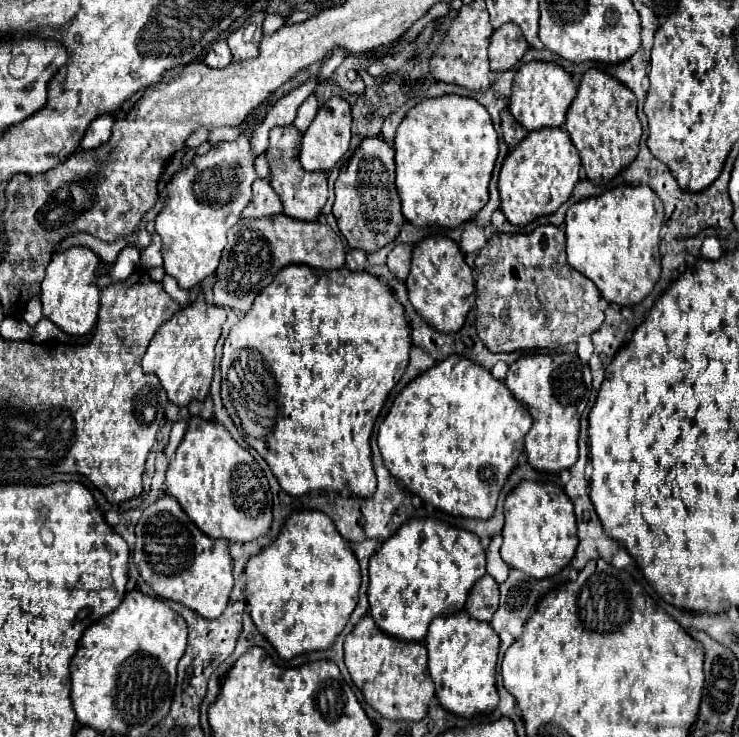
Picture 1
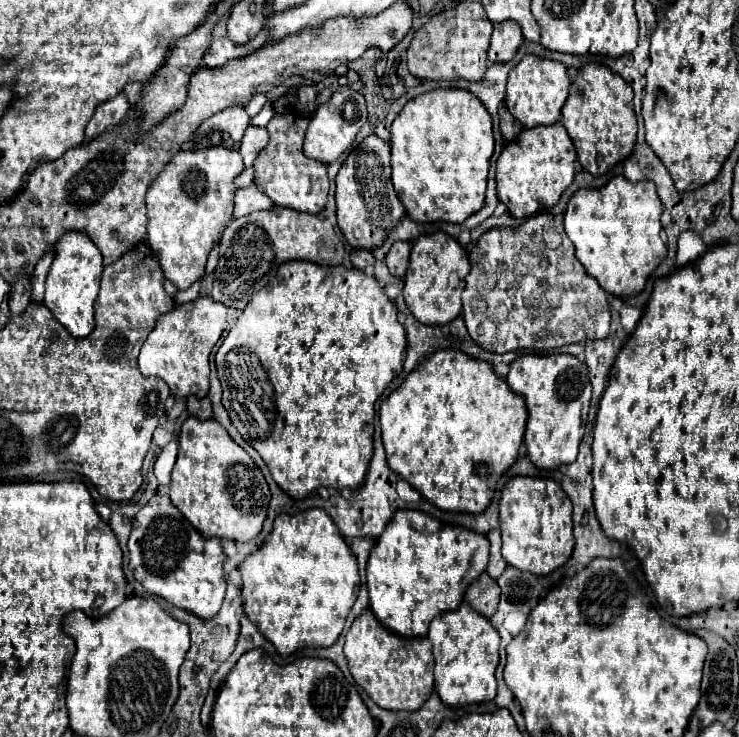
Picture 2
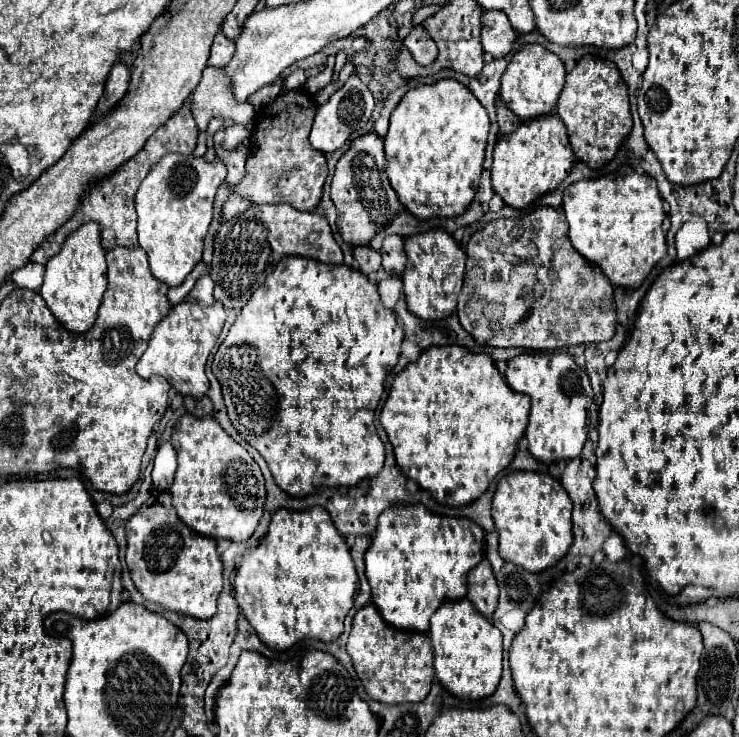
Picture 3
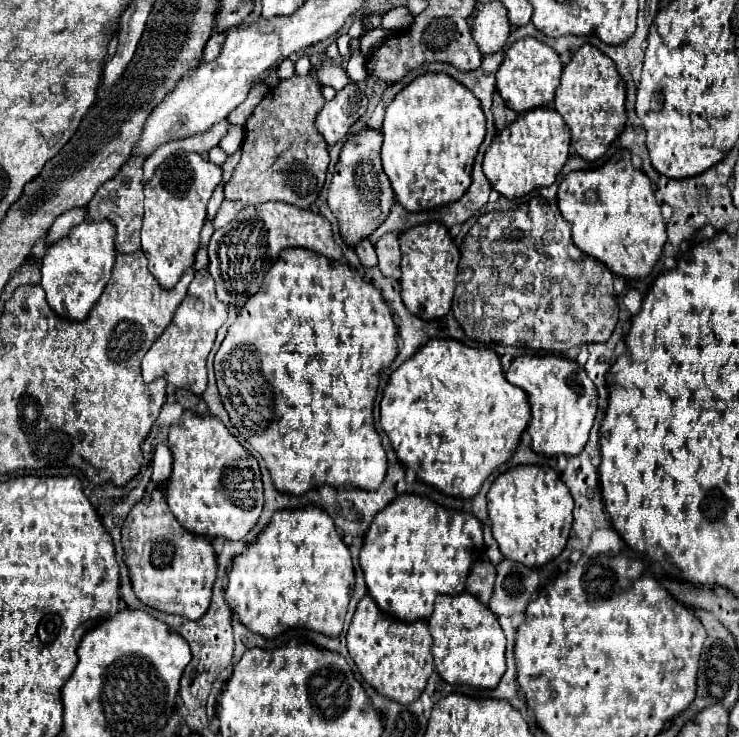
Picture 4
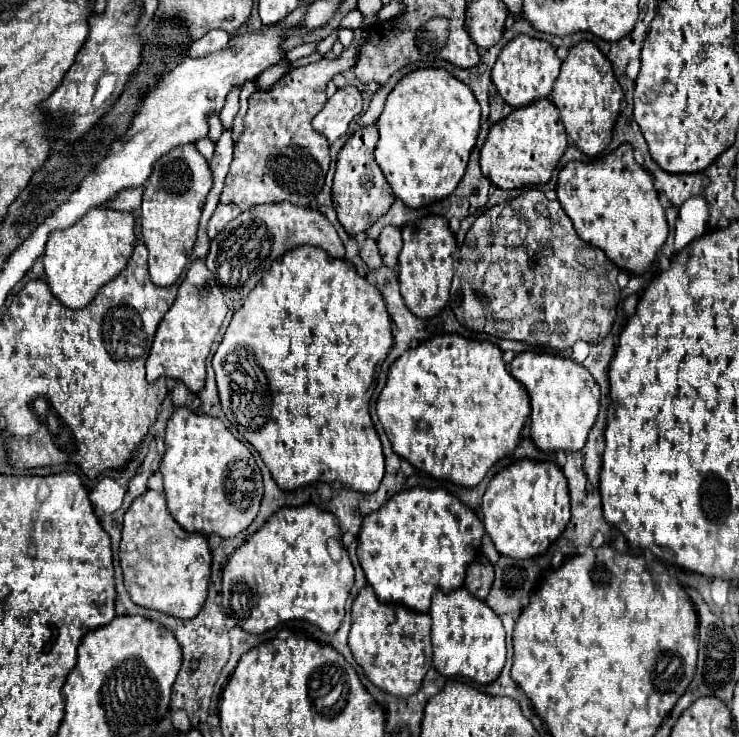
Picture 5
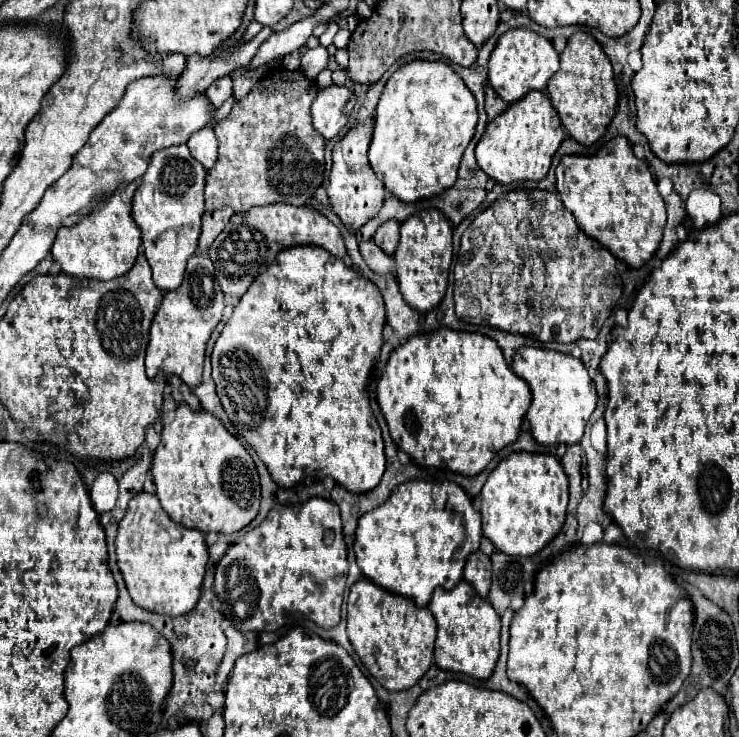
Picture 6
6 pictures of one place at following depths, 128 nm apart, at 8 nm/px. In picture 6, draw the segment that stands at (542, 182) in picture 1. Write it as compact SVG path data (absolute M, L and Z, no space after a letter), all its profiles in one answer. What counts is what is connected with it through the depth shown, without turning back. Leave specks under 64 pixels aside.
M528 92L522 100L510 104L496 120L488 122L480 142L476 144L476 160L480 168L500 184L518 180L542 180L550 168L552 156L564 140L558 112L544 92Z

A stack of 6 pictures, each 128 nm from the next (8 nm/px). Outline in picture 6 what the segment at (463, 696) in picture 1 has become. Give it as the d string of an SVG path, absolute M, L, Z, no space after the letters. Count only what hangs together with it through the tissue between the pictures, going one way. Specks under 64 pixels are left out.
M460 580L460 584L456 584L456 588L452 590L436 588L428 608L438 622L434 652L436 664L442 670L462 672L478 680L490 678L500 656L500 616L496 614L492 604L488 604L488 600L484 600L482 596L476 596L474 588L466 580Z

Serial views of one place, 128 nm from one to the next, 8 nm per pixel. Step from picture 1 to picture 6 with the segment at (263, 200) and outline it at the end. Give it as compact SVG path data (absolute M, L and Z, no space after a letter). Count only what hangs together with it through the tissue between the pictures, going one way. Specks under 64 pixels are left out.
M222 208L222 210L206 212L202 216L202 234L200 234L200 242L198 242L200 252L206 252L210 248L210 244L224 230L224 226L228 224L228 220L230 220L232 214L234 214L232 208Z

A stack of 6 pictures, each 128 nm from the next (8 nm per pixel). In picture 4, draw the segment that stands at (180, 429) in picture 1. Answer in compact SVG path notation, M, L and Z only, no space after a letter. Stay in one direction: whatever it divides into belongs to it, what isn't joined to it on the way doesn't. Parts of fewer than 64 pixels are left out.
M166 444L156 446L154 456L152 456L152 468L154 468L152 482L164 484L168 480L168 476L170 476L170 470L172 470L172 454L170 454Z

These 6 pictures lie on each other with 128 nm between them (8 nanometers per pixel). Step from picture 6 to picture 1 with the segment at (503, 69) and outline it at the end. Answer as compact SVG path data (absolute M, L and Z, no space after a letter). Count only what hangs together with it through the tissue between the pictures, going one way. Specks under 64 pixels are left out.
M526 62L514 76L510 112L526 128L538 130L544 126L564 126L566 110L576 96L576 86L570 74L556 62Z

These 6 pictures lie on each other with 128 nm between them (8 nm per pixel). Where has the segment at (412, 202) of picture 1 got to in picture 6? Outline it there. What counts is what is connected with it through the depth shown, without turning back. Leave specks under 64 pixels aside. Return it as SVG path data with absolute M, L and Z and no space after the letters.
M408 62L388 78L376 106L370 164L396 198L404 202L430 198L456 182L460 158L474 136L476 122L474 96L446 62Z

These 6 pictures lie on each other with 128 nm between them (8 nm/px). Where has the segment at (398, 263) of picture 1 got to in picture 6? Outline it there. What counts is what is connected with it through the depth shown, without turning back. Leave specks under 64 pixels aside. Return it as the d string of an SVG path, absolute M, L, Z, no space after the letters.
M388 220L388 222L380 224L380 228L374 234L374 242L388 254L394 254L396 246L398 246L398 228L400 228L400 224L396 220Z

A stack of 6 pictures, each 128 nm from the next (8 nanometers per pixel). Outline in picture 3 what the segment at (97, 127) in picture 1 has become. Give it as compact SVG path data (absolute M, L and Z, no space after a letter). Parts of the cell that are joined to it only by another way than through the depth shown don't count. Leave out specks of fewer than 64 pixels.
M116 62L108 74L104 96L98 102L98 114L106 114L114 104L120 102L120 98L128 90L128 80L130 80L128 66L124 62Z

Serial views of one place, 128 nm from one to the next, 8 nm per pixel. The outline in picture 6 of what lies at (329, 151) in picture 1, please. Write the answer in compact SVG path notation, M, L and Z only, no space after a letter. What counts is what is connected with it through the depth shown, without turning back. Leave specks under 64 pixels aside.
M328 86L320 88L316 100L312 102L312 126L326 140L334 138L340 128L348 122L348 104L350 112L354 108L356 96L346 86Z

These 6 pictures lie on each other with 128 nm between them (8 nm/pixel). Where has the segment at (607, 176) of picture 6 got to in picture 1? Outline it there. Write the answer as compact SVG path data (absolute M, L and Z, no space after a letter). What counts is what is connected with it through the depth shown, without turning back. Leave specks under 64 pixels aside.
M620 184L612 188L610 192L604 192L604 196L590 196L576 204L572 204L566 212L564 232L566 232L566 252L568 252L568 264L588 276L598 290L602 292L602 298L616 302L620 306L634 306L640 300L644 300L656 280L660 278L660 228L664 224L664 208L660 204L660 198L652 188L638 184Z

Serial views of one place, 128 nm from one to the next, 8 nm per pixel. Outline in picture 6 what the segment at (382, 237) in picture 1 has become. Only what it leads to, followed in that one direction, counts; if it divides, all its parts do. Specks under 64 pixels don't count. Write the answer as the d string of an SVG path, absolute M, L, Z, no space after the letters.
M356 124L346 132L346 136L334 146L332 150L332 172L330 172L330 184L328 184L328 198L336 212L336 216L342 220L342 224L350 230L362 228L370 218L378 214L378 210L384 204L386 192L380 180L376 178L370 160L368 160L368 146L372 138L372 124Z

